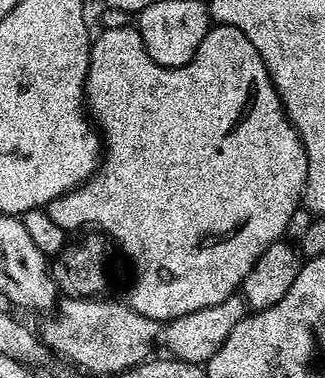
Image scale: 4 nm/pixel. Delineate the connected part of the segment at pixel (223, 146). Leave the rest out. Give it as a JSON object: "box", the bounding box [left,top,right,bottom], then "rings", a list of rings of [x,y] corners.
{"box":[48,24,308,323],"rings":[[[215,24],[204,35],[204,43],[196,51],[196,55],[184,67],[164,67],[148,55],[144,47],[144,39],[140,39],[140,31],[133,25],[121,25],[111,29],[103,28],[102,34],[93,38],[90,47],[90,70],[86,76],[86,103],[93,120],[100,126],[100,136],[104,142],[104,156],[94,170],[93,175],[78,186],[69,189],[64,195],[52,199],[48,211],[56,223],[63,227],[70,225],[99,225],[107,238],[113,239],[126,252],[130,265],[134,268],[134,278],[130,281],[130,297],[128,304],[140,315],[148,315],[148,319],[159,323],[175,321],[180,315],[188,315],[192,311],[200,311],[204,307],[216,307],[241,290],[248,271],[268,251],[272,243],[283,240],[286,236],[288,219],[304,201],[306,192],[306,176],[308,175],[308,155],[304,151],[304,143],[294,129],[285,107],[282,105],[276,87],[270,82],[268,71],[264,67],[264,59],[248,43],[248,35],[231,25]]]}

